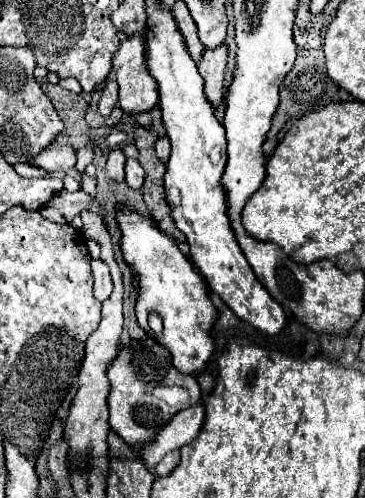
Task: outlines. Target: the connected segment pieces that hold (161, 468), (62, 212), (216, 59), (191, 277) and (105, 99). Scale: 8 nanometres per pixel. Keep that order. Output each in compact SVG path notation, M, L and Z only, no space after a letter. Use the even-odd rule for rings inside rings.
M175 449L175 451L171 451L171 453L167 453L161 461L159 461L159 465L155 467L155 473L159 475L159 477L163 477L163 475L169 475L175 467L177 467L177 463L179 463L179 459L181 459L181 453Z
M61 191L59 195L55 195L53 199L49 199L41 209L39 213L45 217L45 219L51 219L53 223L69 223L75 215L77 215L77 207L91 207L95 213L101 215L101 207L95 199L91 199L85 191L75 191L75 193L69 193L69 191Z
M221 43L217 49L207 49L199 61L199 75L205 81L207 101L217 109L225 97L225 67L227 67L227 47Z
M117 203L115 207L115 219L121 231L119 247L123 253L125 263L129 265L133 277L137 273L139 291L137 291L137 303L135 313L139 325L161 345L165 345L173 355L173 365L183 373L199 373L207 369L207 361L213 355L213 339L209 335L209 325L215 323L217 309L213 307L207 285L203 277L195 271L193 263L179 251L177 243L171 241L169 235L165 235L161 229L153 225L153 221L145 215L139 215L137 211L125 207L123 203ZM157 311L163 317L163 333L155 335L149 329L147 313Z
M107 81L103 87L103 95L99 99L99 113L103 117L111 115L113 107L117 105L117 83L115 81Z

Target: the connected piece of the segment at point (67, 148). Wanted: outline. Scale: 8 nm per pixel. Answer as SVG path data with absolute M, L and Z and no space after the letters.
M71 145L45 147L29 165L49 173L69 173L75 167L75 149Z

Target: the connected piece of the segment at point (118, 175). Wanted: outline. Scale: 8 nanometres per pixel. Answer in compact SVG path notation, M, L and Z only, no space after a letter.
M115 147L107 157L107 167L105 167L107 175L117 183L125 181L125 161L127 161L127 157L119 147Z

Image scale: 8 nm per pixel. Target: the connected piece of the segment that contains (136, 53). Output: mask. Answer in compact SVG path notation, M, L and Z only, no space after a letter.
M127 37L113 55L113 71L119 83L119 107L129 113L145 113L157 107L157 83L145 67L145 39Z

